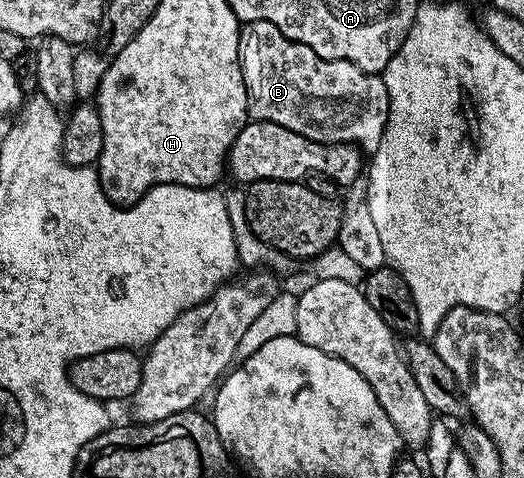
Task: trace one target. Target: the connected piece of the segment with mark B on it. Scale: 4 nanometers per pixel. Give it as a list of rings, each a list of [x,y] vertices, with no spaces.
[[[248,21],[239,38],[239,62],[249,99],[249,115],[254,120],[275,122],[303,134],[317,144],[352,144],[362,153],[371,154],[383,138],[389,113],[389,95],[384,79],[376,72],[364,72],[346,60],[328,60],[306,44],[287,38],[271,22]]]

